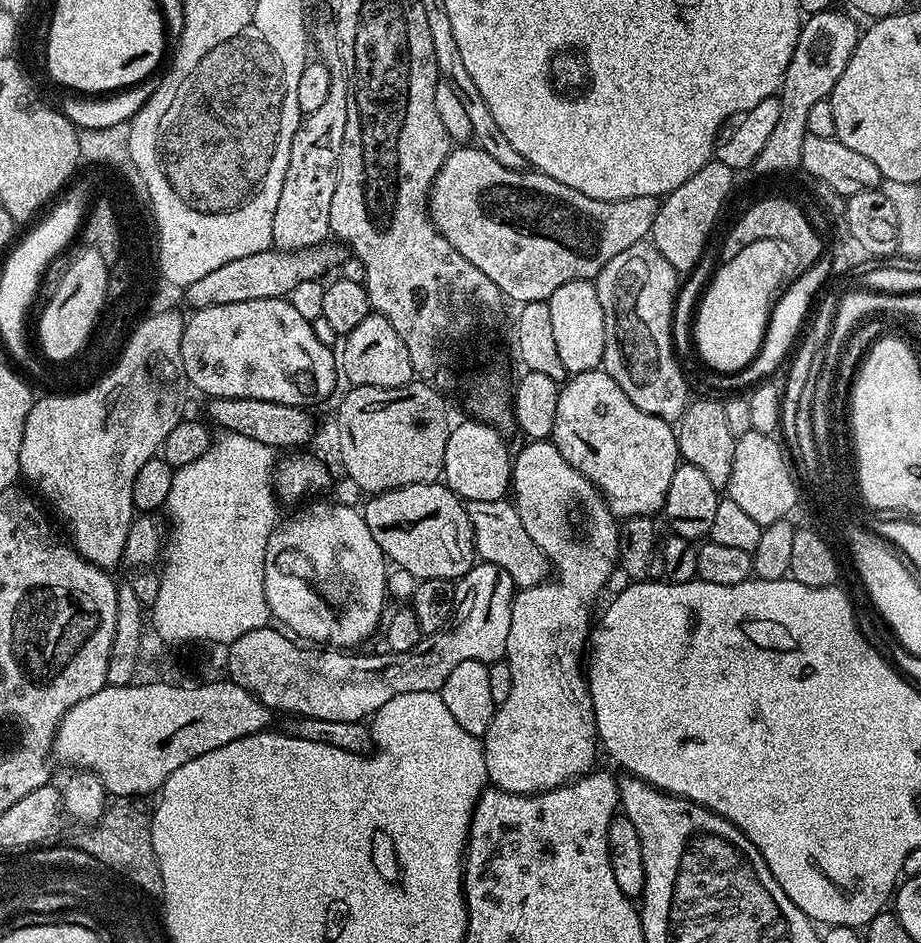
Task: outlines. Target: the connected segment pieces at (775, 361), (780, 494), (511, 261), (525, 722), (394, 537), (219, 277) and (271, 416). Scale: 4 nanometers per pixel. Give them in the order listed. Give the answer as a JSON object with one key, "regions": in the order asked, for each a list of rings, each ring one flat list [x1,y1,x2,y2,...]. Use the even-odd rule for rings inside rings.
{"regions":[[[821,256,811,267,801,271,799,273,800,276,792,284,790,282,773,303,769,313,768,328,764,334,764,340,751,363,744,369,741,369,740,372,731,373,729,376,723,376,716,372,707,373,708,376,704,380,705,384,714,390,722,388,726,390,725,392,738,392,758,384,761,380,767,379,773,372,777,371,782,366,780,364,784,358,786,357,786,360,789,357,807,321,816,295,821,291,820,286,825,282,828,274,833,273,833,270,831,259]],[[754,431,737,436,734,466,726,489,727,499,738,502,738,507,762,526,785,519,798,504,792,468,784,457,783,446,776,439,775,435,767,436]],[[477,146,453,147,449,151,446,162,442,162,442,170,438,170,432,183,432,190,428,194,428,215,431,216,434,226,440,231,440,234,446,238,446,242,450,242,450,246,454,246,454,250,458,250,458,254,462,254,462,258,466,258,466,262,470,262,475,268,482,270,482,274,486,274,486,278,490,278,490,282,494,282,494,286,498,286,501,297,508,299,509,296,510,299,516,300,517,305,548,300,554,294,554,290,558,290,558,286,566,286,566,282,595,281,596,275,604,269,606,262,610,262,610,258,622,254,622,250,634,246,651,233,654,218,659,209,660,200,654,196,639,196,625,200,586,198,586,194,578,194,578,190,570,190,570,186,562,186,562,182,558,182,558,178,550,178,535,170,507,169,497,159,490,158,485,150]],[[551,439,533,440,515,453,512,462,511,495,526,526,526,534,538,542,545,561,556,571,556,577,545,579,533,588,522,588,512,599,510,610,510,634,506,637,504,659,510,666,510,698,496,705,496,713,482,738,488,784,513,792,519,796,530,796,551,788,560,788,576,780,585,772,593,771,598,752,598,737,594,722,594,706,588,693,588,682,582,657,586,652,586,641,590,636,588,604,600,596,608,579,618,568,620,558,620,524,612,515,608,503,600,491,591,484,562,454,558,454]],[[443,482,435,484,415,484,402,486,389,492,377,492,369,495,362,507,362,515,374,542,384,551,385,557,392,560,404,572,416,576,417,581,438,578,453,582,471,570,477,559,476,543,472,533,472,523,468,517,465,501,455,496]],[[336,242,317,244,314,248,303,248,293,252,269,250,258,254,246,254,246,258,234,258,234,262,226,262,226,266,218,266,211,274,198,278,198,282,188,285,189,309,209,308,210,306,226,306,234,302,254,302,274,298,287,297,298,282,320,280,340,260,341,245]],[[217,396,209,399,207,419,213,425,217,424,217,429,233,432,234,434,246,434,246,438,254,438,254,442,262,442,277,450,300,450,303,444,308,444,316,436,316,420,311,416,307,407,298,404,283,404,282,402,266,402,265,400,255,400,254,398,222,398]]]}

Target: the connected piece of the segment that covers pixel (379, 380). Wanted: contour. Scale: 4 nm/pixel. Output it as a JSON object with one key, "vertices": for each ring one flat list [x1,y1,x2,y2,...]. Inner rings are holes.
{"vertices":[[370,314,362,318,353,332,343,337,344,353,341,351,338,356,338,364,342,369,342,376,352,386,378,386,379,388,397,388,403,384,413,383,414,373,410,362,410,350,406,350,406,342,386,322,384,316]]}

